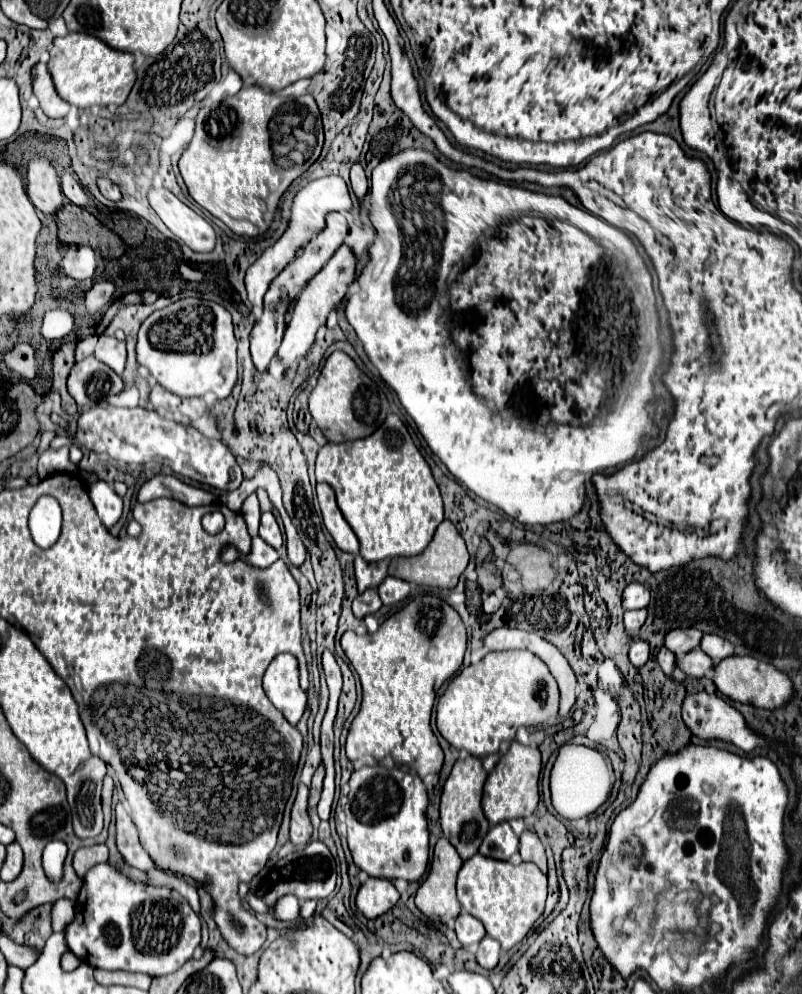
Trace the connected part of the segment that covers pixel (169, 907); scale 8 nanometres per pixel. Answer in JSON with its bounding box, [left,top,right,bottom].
[64,863,200,977]

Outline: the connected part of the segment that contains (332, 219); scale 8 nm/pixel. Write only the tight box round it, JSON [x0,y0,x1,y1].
[250,213,348,371]

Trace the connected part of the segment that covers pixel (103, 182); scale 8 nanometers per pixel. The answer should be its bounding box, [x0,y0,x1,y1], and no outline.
[98,177,122,201]

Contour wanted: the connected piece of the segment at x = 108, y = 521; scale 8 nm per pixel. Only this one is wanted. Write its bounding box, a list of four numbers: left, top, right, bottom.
[88,481,122,527]

